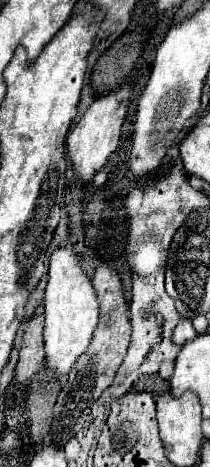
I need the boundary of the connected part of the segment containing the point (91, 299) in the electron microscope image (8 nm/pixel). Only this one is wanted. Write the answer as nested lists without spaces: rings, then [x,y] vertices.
[[[69,242],[51,254],[49,280],[43,304],[45,304],[45,330],[43,330],[45,368],[51,370],[57,378],[65,378],[73,370],[79,356],[87,350],[99,320],[95,290],[91,286],[91,280],[83,274],[79,256],[73,252],[73,246]]]

